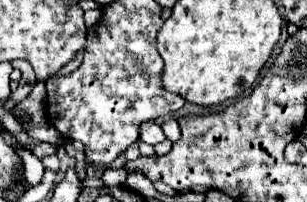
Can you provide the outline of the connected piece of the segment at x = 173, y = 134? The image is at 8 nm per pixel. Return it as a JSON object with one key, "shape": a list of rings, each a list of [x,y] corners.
{"shape":[[[175,119],[163,121],[161,127],[163,127],[163,131],[165,131],[165,135],[167,135],[169,141],[177,141],[179,139],[179,123]]]}

